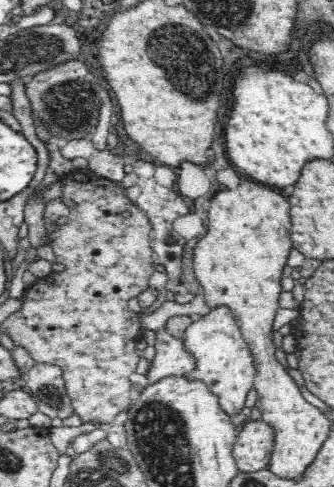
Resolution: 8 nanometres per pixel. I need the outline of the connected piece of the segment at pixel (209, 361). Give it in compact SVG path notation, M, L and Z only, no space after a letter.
M216 306L185 330L182 342L196 360L196 368L185 375L189 381L201 381L218 397L220 408L230 414L241 413L248 392L254 388L256 365L233 313L226 306Z

